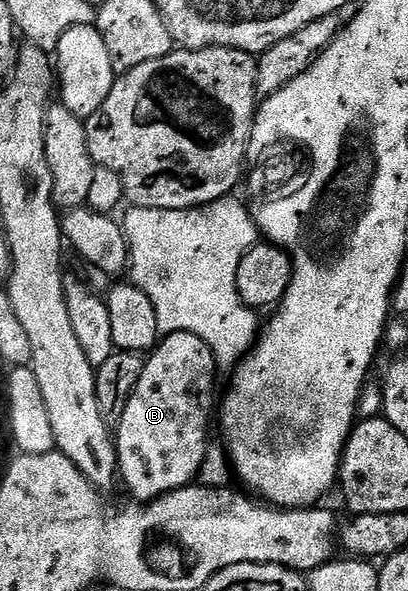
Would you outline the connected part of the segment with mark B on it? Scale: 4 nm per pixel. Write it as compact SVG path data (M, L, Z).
M169 333L160 340L159 344L151 350L149 356L143 362L143 370L141 371L141 379L136 383L134 389L131 390L131 397L127 400L125 411L120 415L117 422L117 436L114 438L115 452L119 454L119 472L118 476L127 484L127 489L132 493L134 500L139 503L148 501L156 501L158 497L165 496L166 493L172 493L178 489L183 489L186 485L192 484L200 476L203 463L209 456L207 450L207 432L211 429L211 408L216 408L217 397L215 401L215 372L217 366L213 351L204 341L197 335L192 333Z

